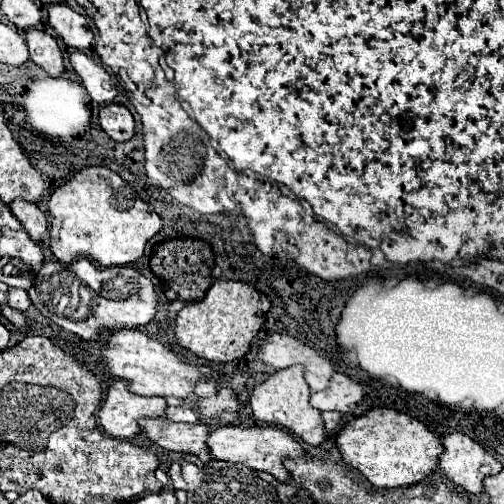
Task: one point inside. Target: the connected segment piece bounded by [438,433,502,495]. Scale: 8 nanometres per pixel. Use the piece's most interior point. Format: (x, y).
(466, 463)

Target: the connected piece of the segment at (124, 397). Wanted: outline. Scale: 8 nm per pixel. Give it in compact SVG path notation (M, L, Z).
M118 379L110 385L106 399L98 411L100 425L110 437L132 439L142 433L138 419L162 417L166 413L166 401L162 397L142 397L128 391L128 383Z

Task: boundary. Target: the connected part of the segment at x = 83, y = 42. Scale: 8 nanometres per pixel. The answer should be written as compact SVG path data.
M64 3L50 5L48 9L48 25L62 37L64 45L74 49L88 49L92 45L94 33L84 15L76 13Z

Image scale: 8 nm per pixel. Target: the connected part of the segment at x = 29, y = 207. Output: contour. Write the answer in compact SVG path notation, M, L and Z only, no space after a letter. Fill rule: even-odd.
M14 199L10 203L10 209L14 211L14 215L20 219L20 223L24 225L24 229L28 231L28 235L34 241L40 241L40 237L46 233L48 229L48 219L42 213L42 209L36 203L30 203L26 199Z

